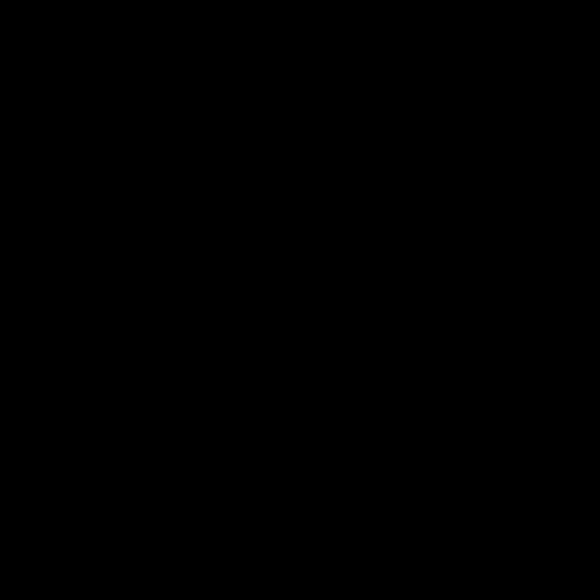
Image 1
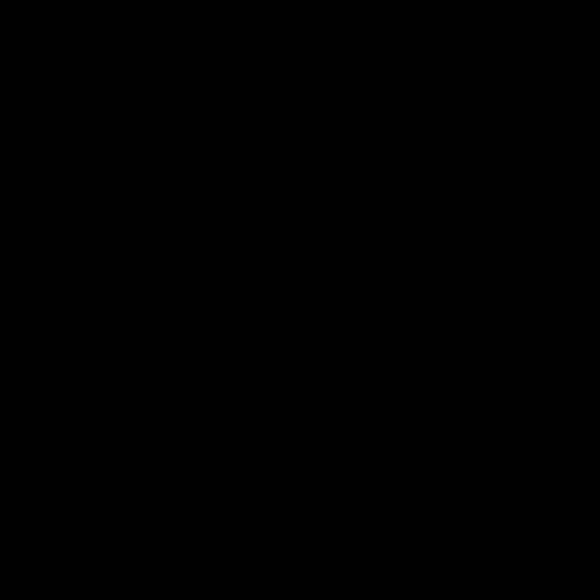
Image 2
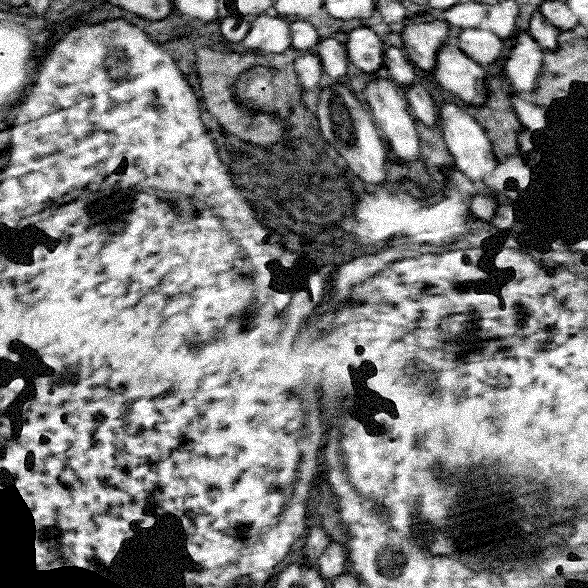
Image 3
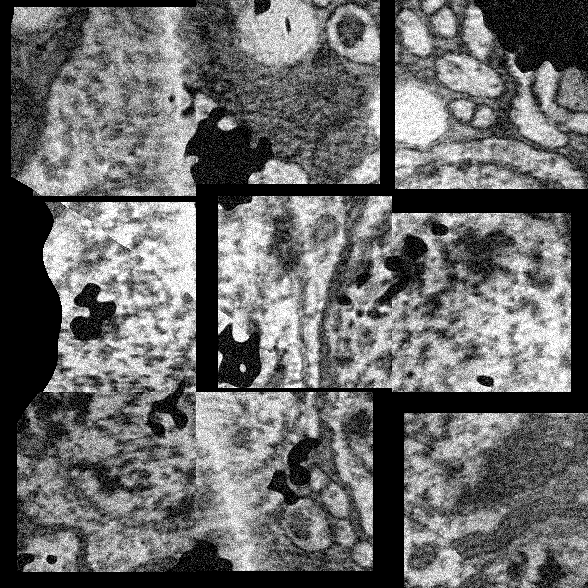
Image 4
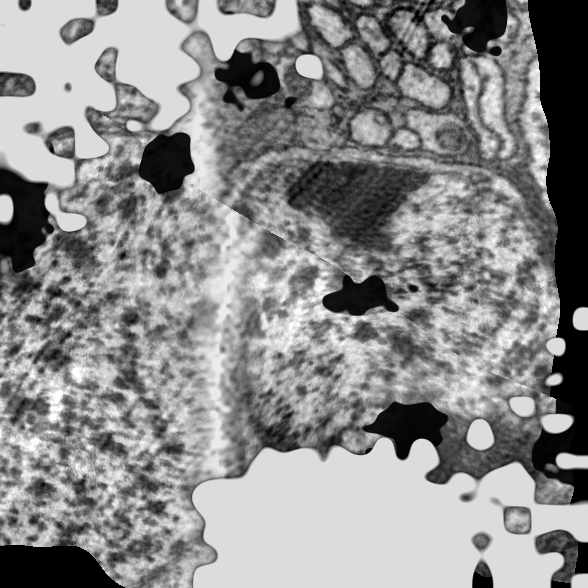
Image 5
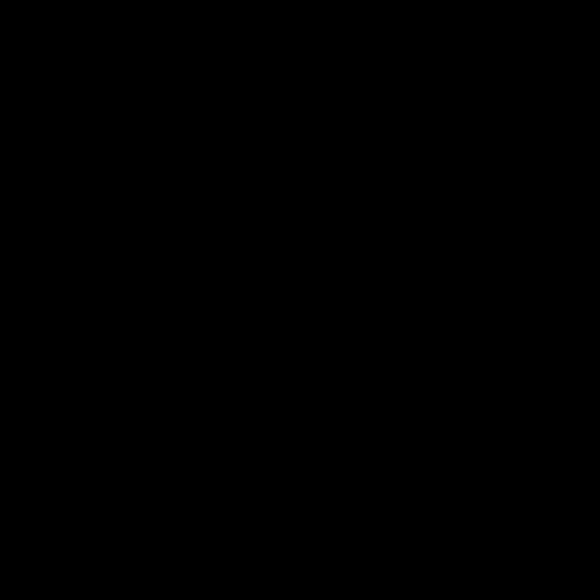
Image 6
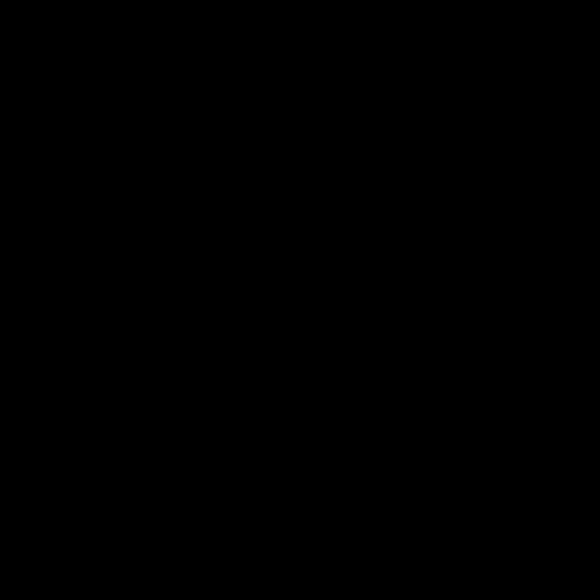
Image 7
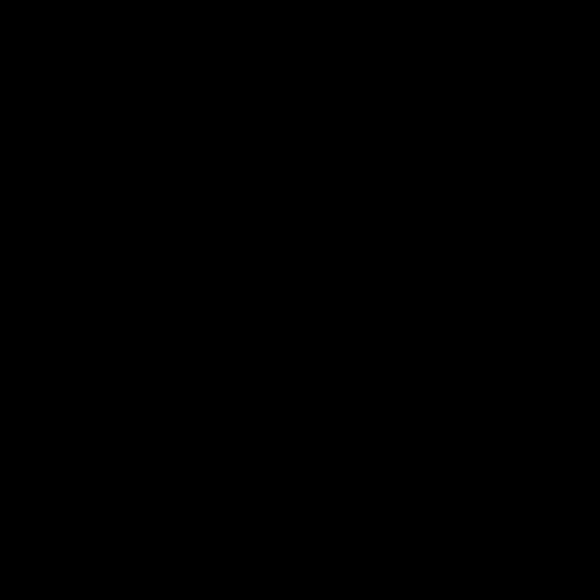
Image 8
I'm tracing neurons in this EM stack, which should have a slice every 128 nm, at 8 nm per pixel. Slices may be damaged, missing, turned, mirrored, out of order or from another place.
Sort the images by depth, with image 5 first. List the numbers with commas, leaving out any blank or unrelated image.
5, 3, 4

